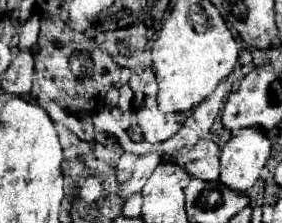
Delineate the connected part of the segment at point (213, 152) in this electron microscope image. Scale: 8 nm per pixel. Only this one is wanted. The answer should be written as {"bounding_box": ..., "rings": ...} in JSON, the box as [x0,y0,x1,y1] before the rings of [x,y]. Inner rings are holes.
{"bounding_box":[163,140,219,180],"rings":[[[199,140],[191,150],[179,152],[169,156],[163,162],[171,162],[181,166],[189,176],[199,178],[199,180],[217,180],[219,174],[219,148],[213,140]]]}

